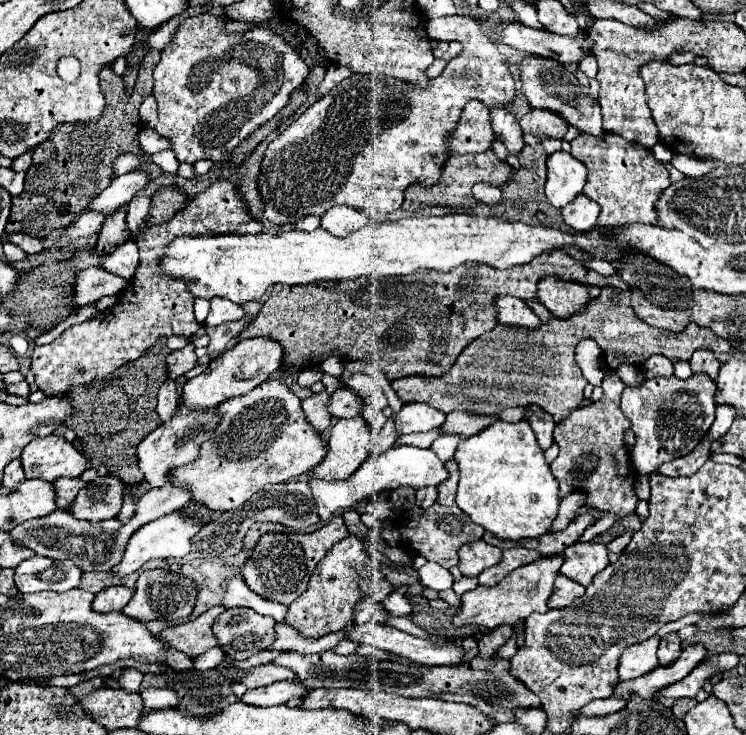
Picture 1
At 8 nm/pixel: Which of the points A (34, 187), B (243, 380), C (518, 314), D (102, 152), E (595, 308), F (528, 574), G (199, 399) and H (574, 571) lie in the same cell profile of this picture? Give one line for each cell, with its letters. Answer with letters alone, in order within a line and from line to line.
A D
B G
C
E
F
H

